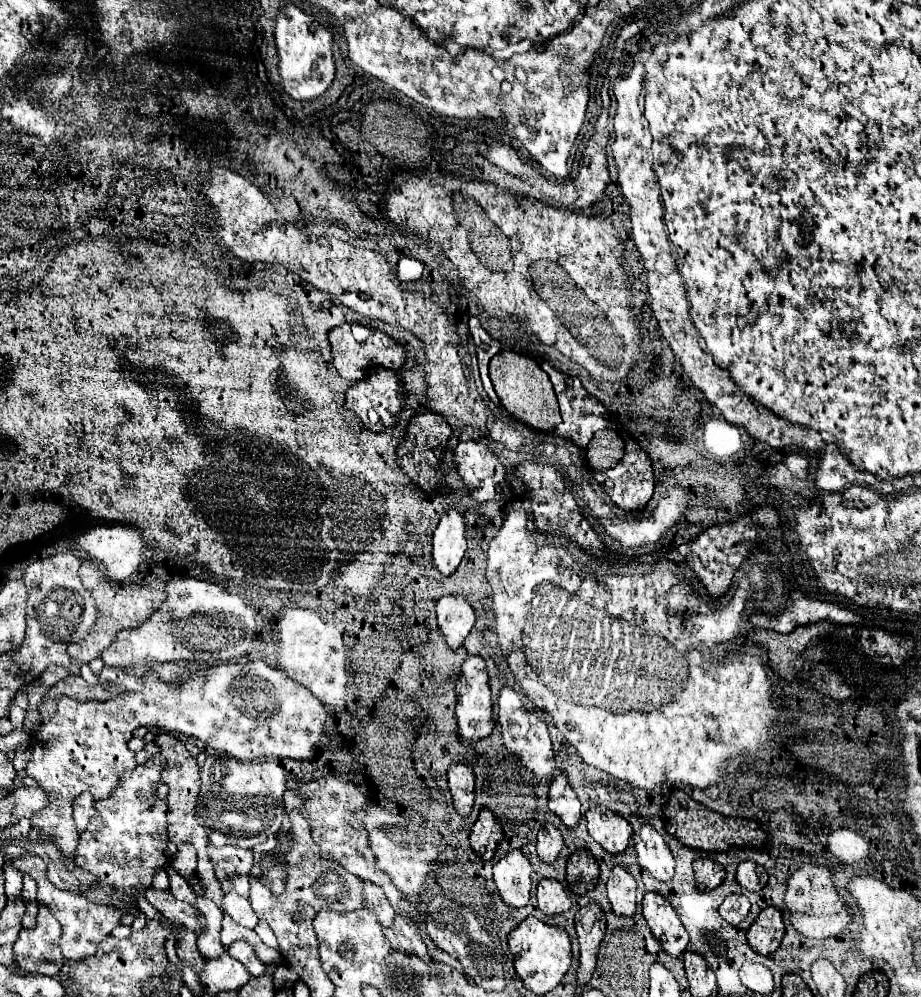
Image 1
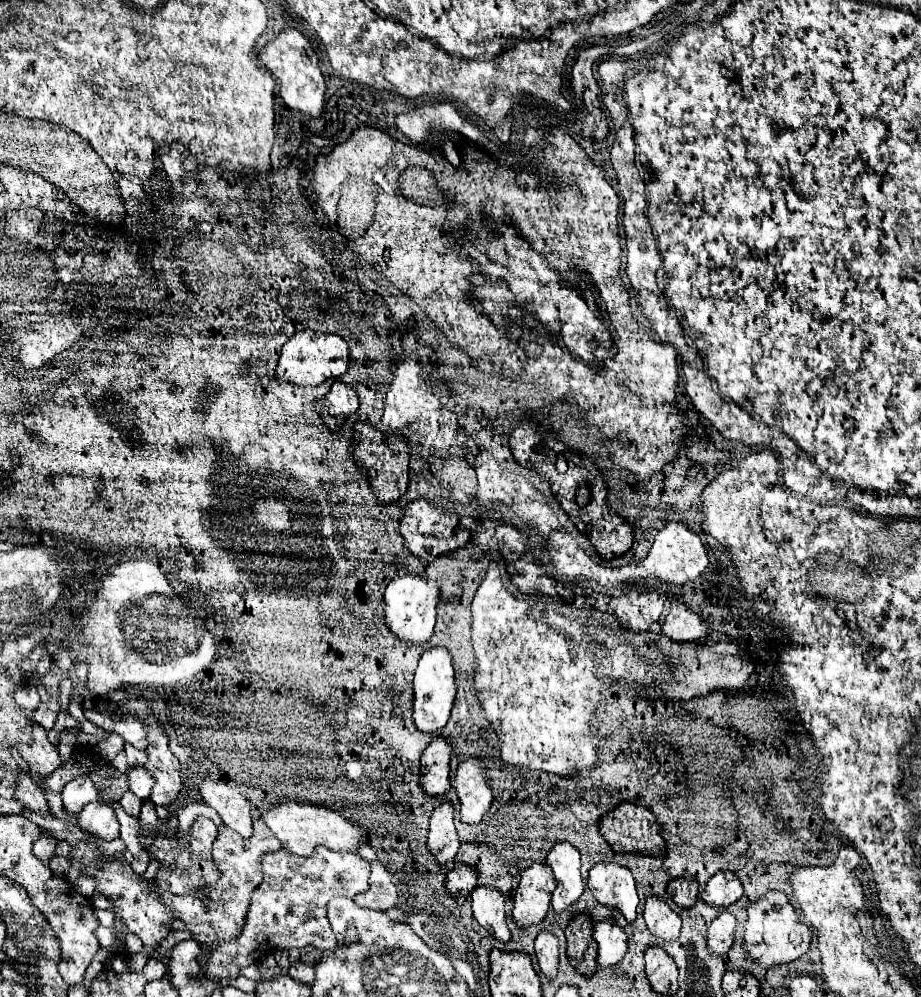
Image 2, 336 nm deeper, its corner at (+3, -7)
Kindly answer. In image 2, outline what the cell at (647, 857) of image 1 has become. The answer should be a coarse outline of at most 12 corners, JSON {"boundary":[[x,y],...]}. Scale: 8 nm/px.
{"boundary":[[664,899],[644,903],[648,929],[664,941],[678,939],[678,913]]}

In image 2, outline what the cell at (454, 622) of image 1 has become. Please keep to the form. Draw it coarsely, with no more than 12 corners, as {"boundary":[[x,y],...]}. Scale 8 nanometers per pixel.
{"boundary":[[446,647],[424,651],[414,673],[414,723],[434,733],[456,699]]}

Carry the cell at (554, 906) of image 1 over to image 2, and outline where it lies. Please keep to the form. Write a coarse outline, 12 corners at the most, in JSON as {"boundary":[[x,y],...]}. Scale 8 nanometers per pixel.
{"boundary":[[546,929],[536,937],[540,969],[556,975],[558,937]]}

